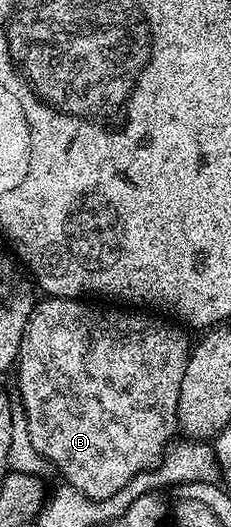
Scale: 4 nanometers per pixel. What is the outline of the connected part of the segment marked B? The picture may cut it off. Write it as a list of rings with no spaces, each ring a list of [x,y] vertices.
[[[47,296],[45,299],[42,300],[39,300],[37,304],[35,304],[32,315],[30,316],[30,318],[28,319],[28,323],[24,327],[24,335],[22,336],[20,351],[18,352],[18,359],[16,362],[16,373],[18,369],[18,397],[20,400],[22,400],[23,410],[21,409],[21,412],[24,414],[26,419],[26,430],[28,431],[28,435],[30,436],[32,447],[38,453],[39,458],[41,458],[43,462],[51,461],[51,463],[54,464],[60,472],[62,472],[62,477],[64,480],[66,480],[63,482],[65,482],[65,484],[69,486],[69,488],[75,489],[78,493],[82,493],[83,496],[87,497],[88,499],[92,499],[93,501],[103,501],[104,499],[108,499],[112,495],[116,495],[116,491],[120,491],[120,487],[124,487],[125,485],[127,485],[127,483],[129,483],[129,481],[132,480],[132,478],[134,478],[136,475],[140,475],[141,473],[145,472],[146,469],[152,469],[156,465],[158,465],[162,459],[162,454],[166,452],[167,446],[169,446],[171,442],[175,440],[176,434],[179,432],[178,404],[180,403],[180,383],[184,383],[184,371],[186,370],[186,364],[190,362],[192,341],[189,341],[189,339],[186,338],[187,330],[185,328],[179,327],[173,320],[167,319],[165,316],[162,315],[151,315],[149,312],[146,311],[131,311],[129,308],[126,307],[114,307],[118,309],[105,309],[105,307],[102,306],[105,304],[94,303],[98,305],[89,305],[89,300],[75,299],[72,297]]]

